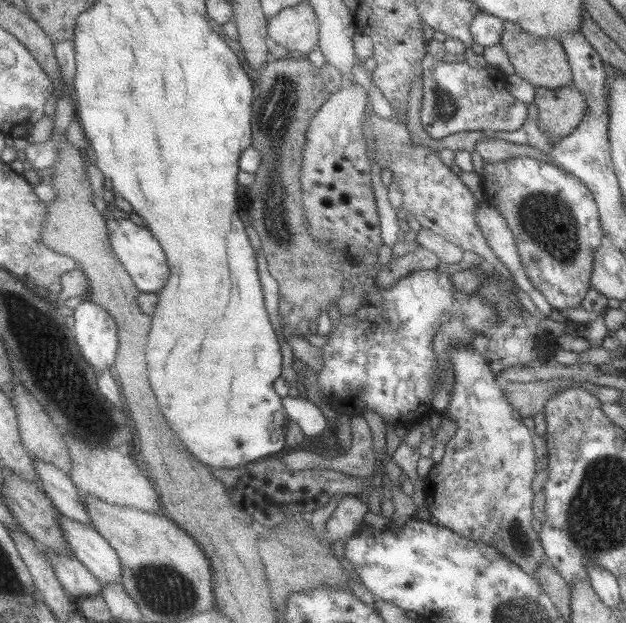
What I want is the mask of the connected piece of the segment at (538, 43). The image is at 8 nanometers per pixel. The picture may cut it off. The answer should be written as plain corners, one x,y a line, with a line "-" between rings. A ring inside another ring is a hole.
503,22
503,33
499,40
500,46
505,50
508,60
515,70
517,76
521,77
533,88
559,89
560,87
571,87
572,73
567,63
567,56
560,42
555,38
535,38
521,30
513,22

